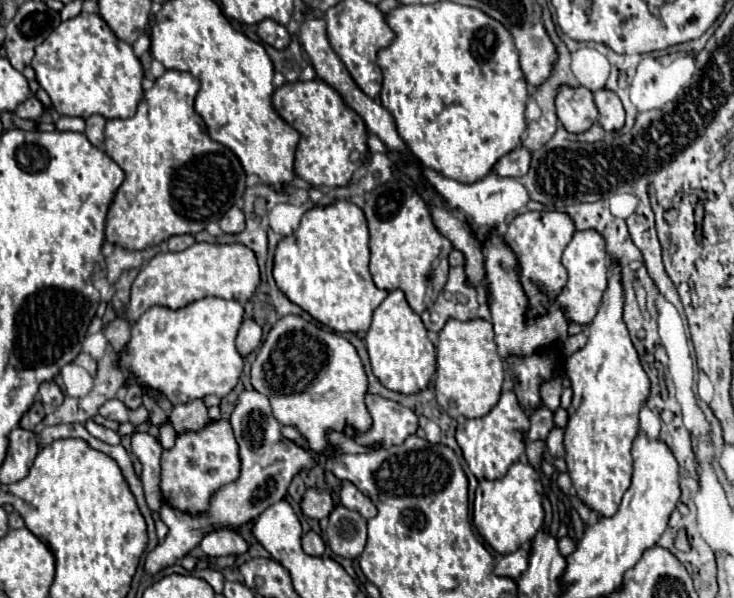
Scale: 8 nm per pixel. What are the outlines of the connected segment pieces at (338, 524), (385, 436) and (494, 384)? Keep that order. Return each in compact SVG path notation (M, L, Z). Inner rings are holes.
M335 506L333 512L329 514L325 540L337 556L357 558L365 548L367 522L359 512Z
M369 394L365 402L373 418L373 428L363 436L353 436L357 444L377 444L381 448L389 448L393 444L403 444L407 436L417 432L417 414L411 408L375 394Z
M449 320L439 332L437 344L437 378L435 378L435 398L443 412L451 418L481 418L501 396L501 386L505 378L503 360L497 356L497 346L493 340L493 326L487 320Z

